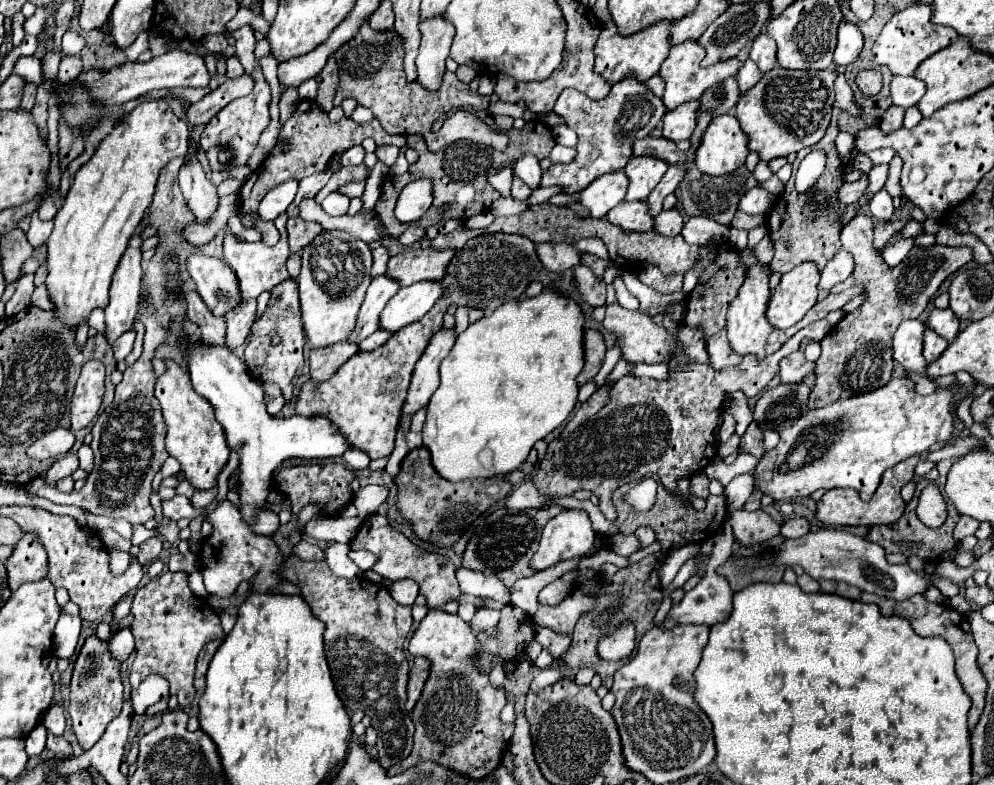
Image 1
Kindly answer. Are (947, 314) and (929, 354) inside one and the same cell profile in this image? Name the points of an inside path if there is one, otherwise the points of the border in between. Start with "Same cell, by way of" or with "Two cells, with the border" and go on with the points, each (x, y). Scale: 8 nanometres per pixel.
Two cells, with the border (927, 321), (930, 325), (930, 328), (933, 328), (938, 334), (940, 334), (940, 336), (946, 338), (946, 340), (948, 340), (949, 343)

